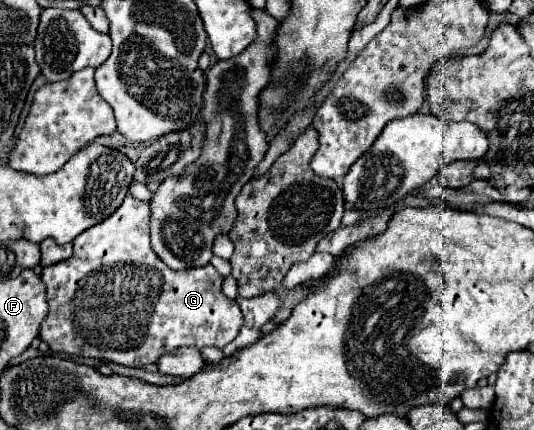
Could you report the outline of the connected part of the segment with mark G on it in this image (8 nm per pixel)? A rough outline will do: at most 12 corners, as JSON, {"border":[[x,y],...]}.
{"border":[[133,198],[43,268],[53,352],[147,366],[243,326]]}

